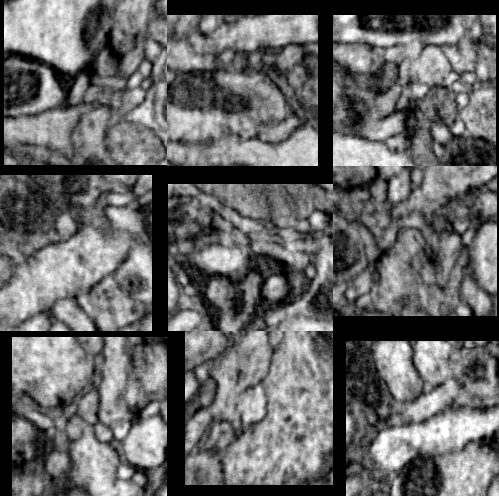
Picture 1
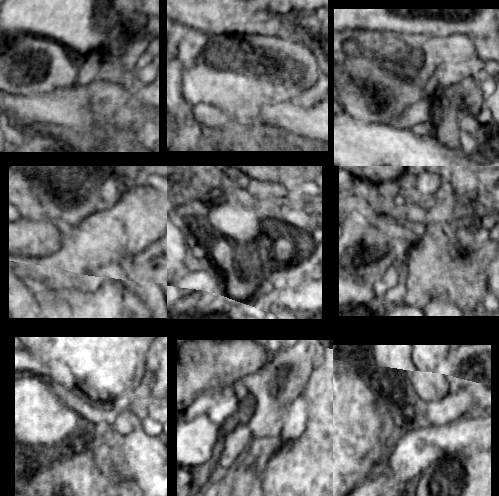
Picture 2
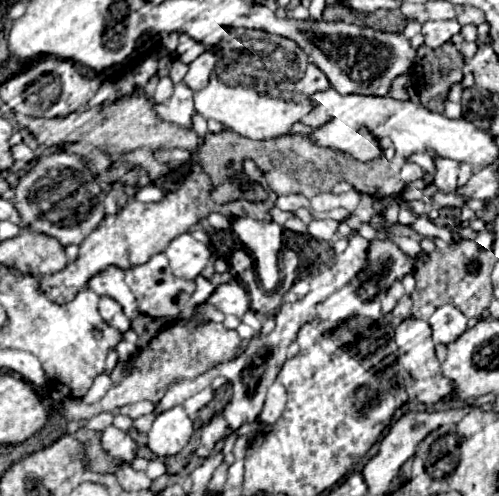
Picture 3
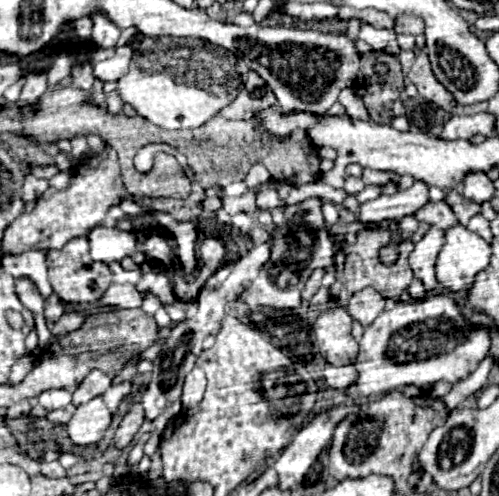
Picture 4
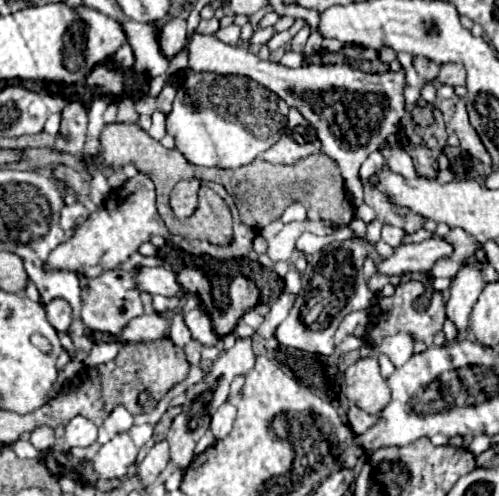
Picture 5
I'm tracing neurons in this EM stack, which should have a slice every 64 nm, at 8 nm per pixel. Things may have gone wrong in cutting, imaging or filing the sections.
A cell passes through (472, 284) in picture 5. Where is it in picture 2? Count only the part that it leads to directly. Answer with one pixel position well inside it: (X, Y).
(497, 276)

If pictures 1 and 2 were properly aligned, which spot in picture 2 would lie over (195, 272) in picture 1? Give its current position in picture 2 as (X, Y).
(202, 233)

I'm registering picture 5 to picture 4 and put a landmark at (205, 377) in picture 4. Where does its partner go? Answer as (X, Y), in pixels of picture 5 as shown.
(233, 417)

